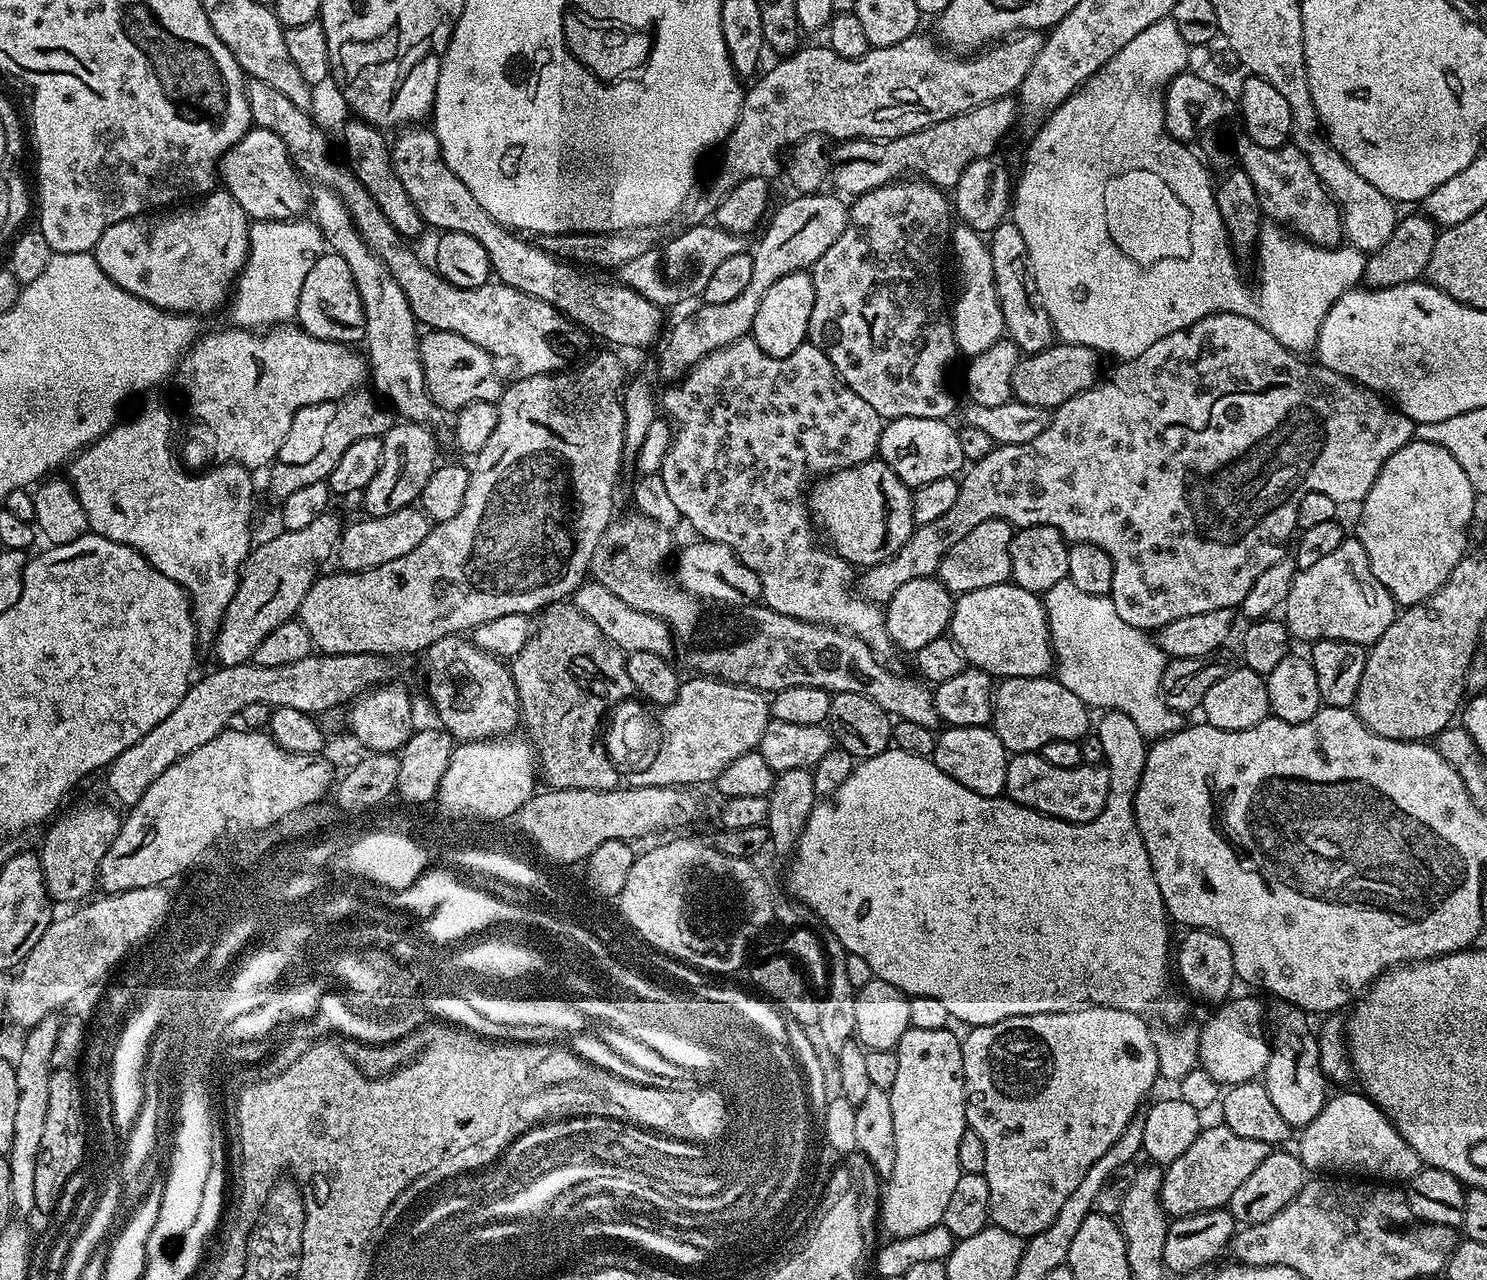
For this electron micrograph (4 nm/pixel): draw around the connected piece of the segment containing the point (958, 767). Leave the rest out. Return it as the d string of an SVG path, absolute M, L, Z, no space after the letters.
M948 726L937 735L936 745L931 760L936 763L942 774L950 774L954 782L962 782L966 790L974 790L974 794L983 796L999 796L1004 792L1006 782L1006 766L1010 753L998 734L988 726Z

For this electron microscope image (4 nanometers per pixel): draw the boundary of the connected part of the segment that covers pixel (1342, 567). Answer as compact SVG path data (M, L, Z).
M1345 538L1338 546L1338 550L1333 550L1326 554L1314 566L1306 566L1297 571L1290 586L1288 601L1284 603L1282 609L1283 619L1288 625L1288 631L1293 637L1307 642L1317 640L1341 640L1342 642L1354 642L1371 646L1375 644L1382 634L1396 621L1398 615L1398 605L1396 600L1374 578L1374 570L1370 570L1370 558L1366 558L1366 550L1362 542L1355 538Z

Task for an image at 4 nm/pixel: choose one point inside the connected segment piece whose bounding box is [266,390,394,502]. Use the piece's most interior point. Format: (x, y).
(360, 415)

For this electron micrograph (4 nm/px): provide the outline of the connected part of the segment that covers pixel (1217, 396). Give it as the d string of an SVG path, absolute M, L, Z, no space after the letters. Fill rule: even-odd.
M1229 312L1210 314L1182 330L1174 330L1174 334L1166 334L1166 338L1158 338L1158 342L1142 350L1140 356L1119 361L1115 365L1117 368L1109 376L1107 373L1089 388L1059 404L1051 413L1042 434L1030 438L1030 442L999 445L992 448L986 458L975 461L959 477L960 489L954 506L950 506L950 510L946 510L942 518L934 518L934 522L919 525L896 556L891 556L889 560L876 564L873 568L863 569L858 580L859 591L879 605L887 605L888 600L894 598L894 593L905 582L914 578L936 576L950 546L954 546L954 542L962 542L962 538L966 538L966 534L970 534L974 526L982 526L982 522L987 520L1004 520L1017 529L1039 524L1054 526L1054 530L1058 530L1069 542L1093 544L1106 550L1114 566L1114 582L1110 593L1114 610L1118 610L1122 622L1130 622L1130 626L1135 628L1159 630L1166 626L1166 622L1187 618L1190 614L1206 614L1206 610L1223 608L1235 609L1246 598L1250 586L1258 582L1258 574L1265 572L1269 566L1274 566L1274 562L1285 559L1287 552L1284 551L1287 548L1289 551L1290 541L1297 531L1298 502L1302 494L1330 494L1336 504L1363 502L1366 494L1370 494L1370 486L1374 486L1374 478L1378 478L1378 470L1382 470L1386 458L1402 450L1402 446L1414 439L1412 419L1399 412L1389 401L1319 362L1307 364L1304 360L1307 359L1286 350L1286 346L1282 346L1282 342L1278 342L1278 338L1270 334L1270 330L1266 330L1249 316Z

